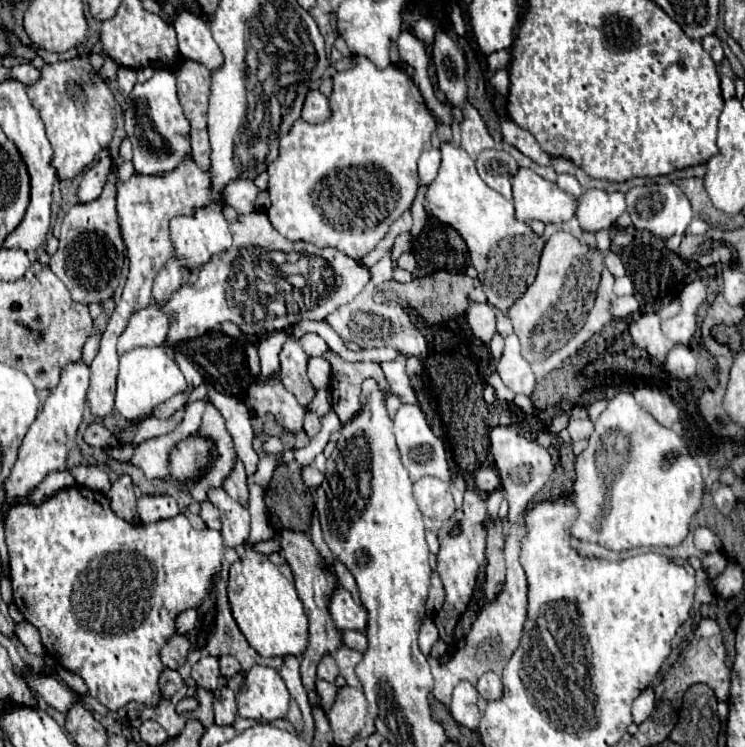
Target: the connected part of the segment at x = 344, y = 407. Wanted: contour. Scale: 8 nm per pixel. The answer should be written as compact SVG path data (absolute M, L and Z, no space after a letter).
M328 349L322 355L332 367L332 381L330 381L330 397L332 409L338 413L340 421L346 423L356 413L360 413L360 387L366 377L374 377L378 385L388 391L388 383L378 363L350 363L344 361L338 353Z

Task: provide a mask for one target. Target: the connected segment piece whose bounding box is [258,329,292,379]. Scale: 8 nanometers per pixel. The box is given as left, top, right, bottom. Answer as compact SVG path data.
M276 329L276 331L272 331L272 333L260 343L258 353L260 353L262 377L270 379L270 377L278 371L278 367L280 367L280 363L278 363L278 353L280 353L282 345L284 345L290 337L292 337L292 333L288 333L286 329Z

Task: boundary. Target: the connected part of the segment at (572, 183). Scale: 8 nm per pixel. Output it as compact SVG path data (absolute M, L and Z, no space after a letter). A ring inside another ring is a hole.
M560 173L560 175L558 175L558 185L560 185L564 191L568 191L570 195L574 195L576 199L580 199L582 187L580 187L580 183L576 181L576 177L572 177L572 175L568 175L568 173Z

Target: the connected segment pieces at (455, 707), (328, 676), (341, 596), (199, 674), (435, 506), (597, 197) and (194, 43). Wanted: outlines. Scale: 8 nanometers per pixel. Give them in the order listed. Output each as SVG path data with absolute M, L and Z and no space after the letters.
M462 681L454 689L452 703L450 703L450 711L452 711L454 719L472 731L476 731L478 721L480 721L480 711L476 705L476 699L478 699L476 687L468 681Z
M324 655L322 657L322 661L317 666L317 677L330 681L330 683L336 679L336 661L332 659L332 655Z
M336 587L328 609L340 631L366 631L368 611L354 603L352 595L344 587Z
M202 657L194 667L192 667L192 677L196 679L198 687L204 687L206 691L216 691L218 687L218 659L216 657Z
M422 477L414 483L414 499L422 515L438 521L446 521L454 513L454 499L450 483L440 481L438 477Z
M588 189L580 199L576 217L584 231L596 233L598 229L612 227L616 217L620 217L624 211L626 211L624 193L620 193L620 191L608 193L602 189Z
M180 11L174 21L174 29L178 33L178 45L184 59L192 59L208 67L210 71L220 69L220 65L224 63L224 55L212 39L208 23L188 11Z

